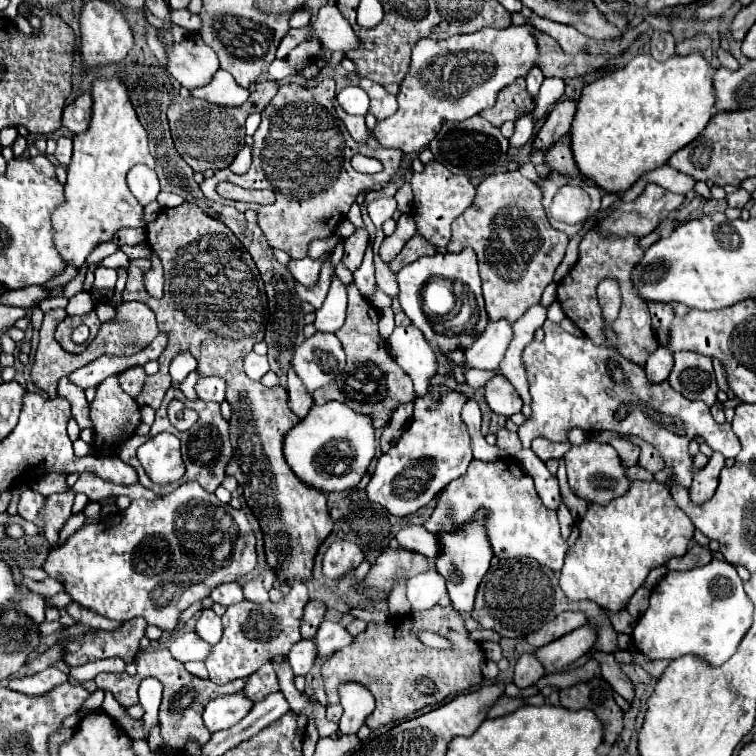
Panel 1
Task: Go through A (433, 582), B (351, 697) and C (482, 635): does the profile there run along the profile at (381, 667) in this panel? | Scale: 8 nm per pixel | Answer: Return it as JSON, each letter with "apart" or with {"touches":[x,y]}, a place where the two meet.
{"A":{"touches":[424,610]},"B":{"touches":[361,684]},"C":{"touches":[474,640]}}

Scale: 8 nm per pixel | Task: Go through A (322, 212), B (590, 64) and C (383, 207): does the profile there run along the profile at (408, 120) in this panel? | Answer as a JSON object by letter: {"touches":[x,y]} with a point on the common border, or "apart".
{"A":{"touches":[387,147]},"B":{"touches":[540,51]},"C":"apart"}

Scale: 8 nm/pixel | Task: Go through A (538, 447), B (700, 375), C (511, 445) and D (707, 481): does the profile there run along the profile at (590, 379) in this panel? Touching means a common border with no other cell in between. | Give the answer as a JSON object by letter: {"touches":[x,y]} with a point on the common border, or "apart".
{"A":{"touches":[548,439]},"B":{"touches":[684,396]},"C":{"touches":[519,440]},"D":{"touches":[721,453]}}

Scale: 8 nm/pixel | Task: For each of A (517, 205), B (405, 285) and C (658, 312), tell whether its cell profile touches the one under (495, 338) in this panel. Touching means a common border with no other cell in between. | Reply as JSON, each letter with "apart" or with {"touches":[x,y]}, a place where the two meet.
{"A":{"touches":[500,318]},"B":{"touches":[477,337]},"C":"apart"}

